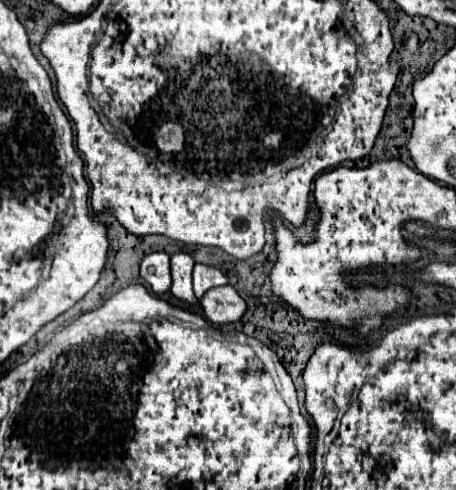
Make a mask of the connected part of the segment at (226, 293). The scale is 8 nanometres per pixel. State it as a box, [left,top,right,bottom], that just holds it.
[200,285,246,325]

